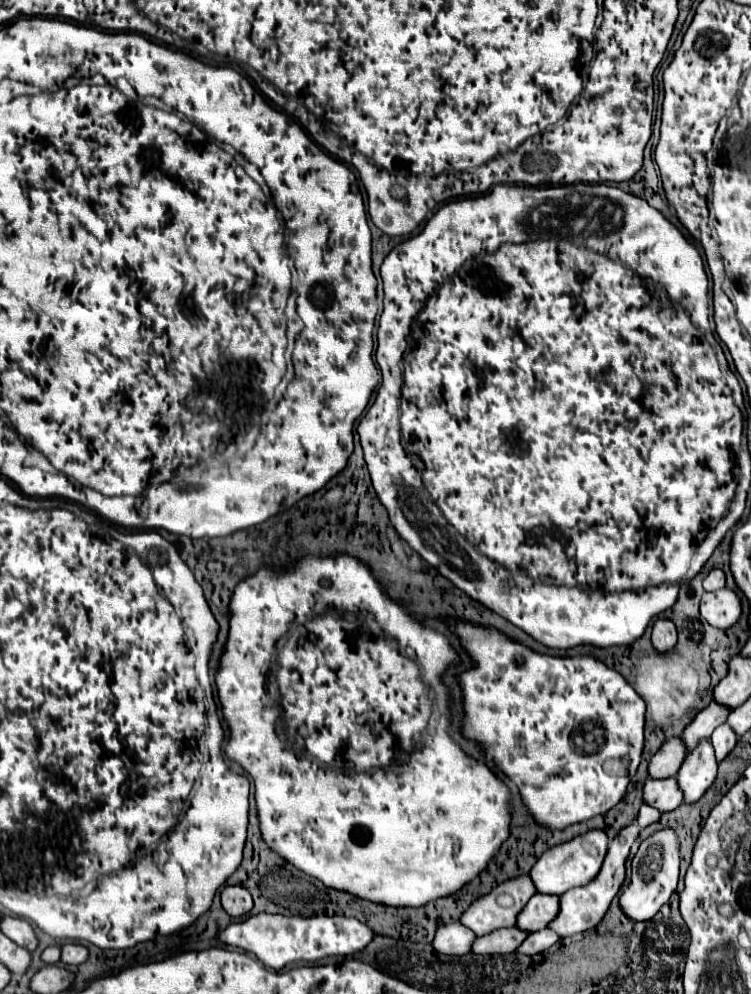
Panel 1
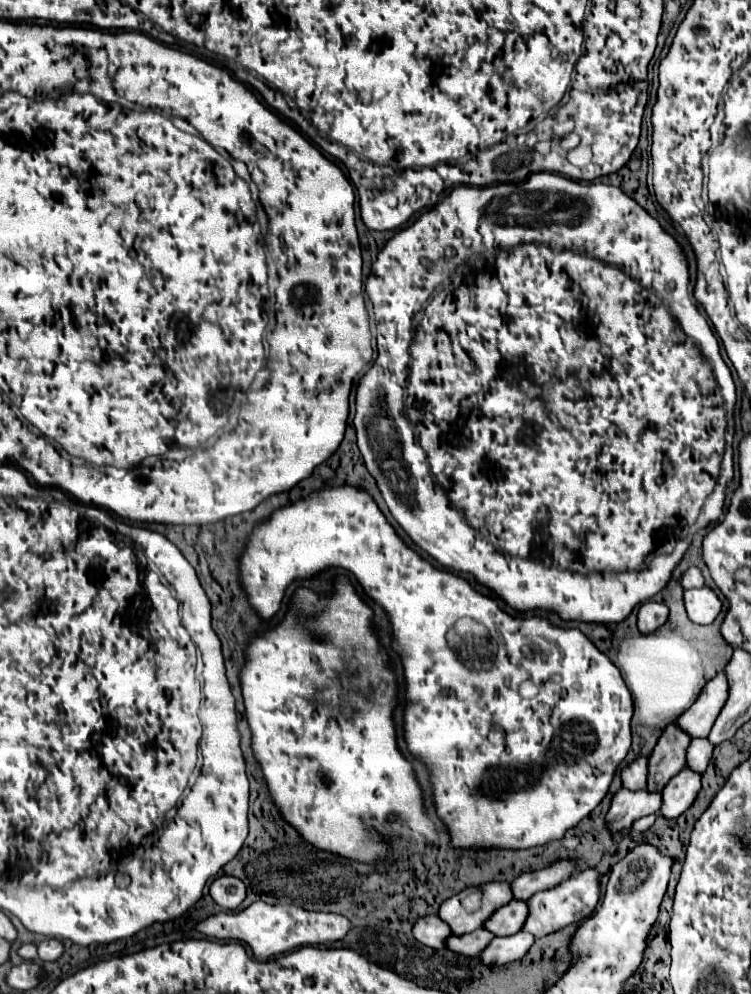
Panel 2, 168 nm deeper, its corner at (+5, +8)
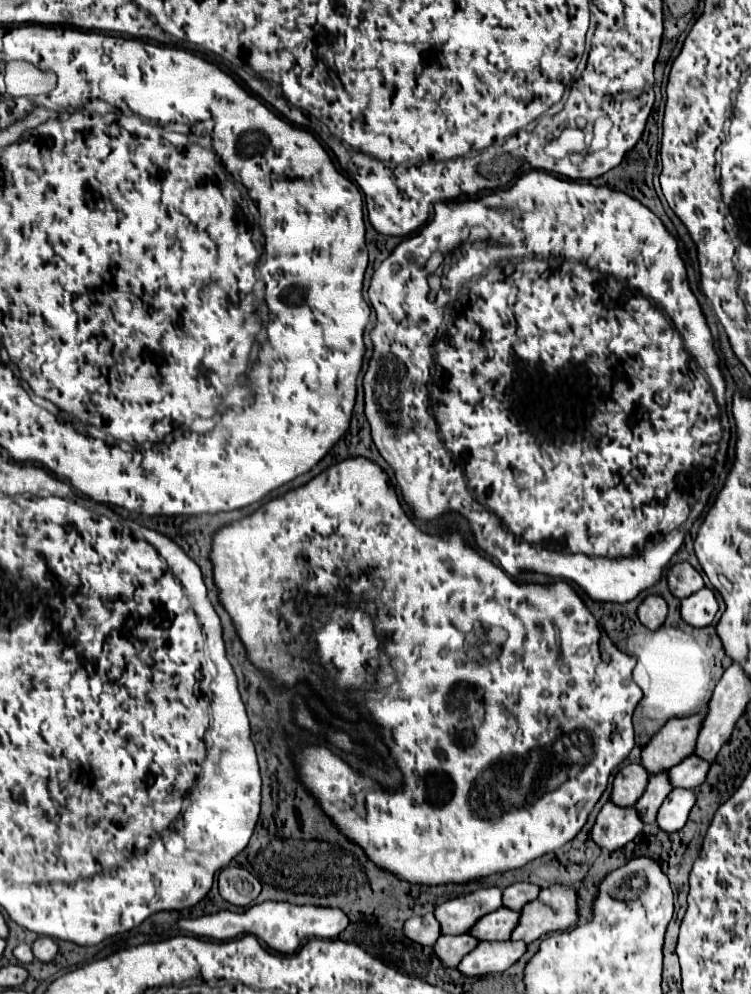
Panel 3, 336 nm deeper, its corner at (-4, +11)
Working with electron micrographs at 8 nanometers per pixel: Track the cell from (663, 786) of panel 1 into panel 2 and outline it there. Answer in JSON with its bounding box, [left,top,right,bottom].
[605,788,661,836]

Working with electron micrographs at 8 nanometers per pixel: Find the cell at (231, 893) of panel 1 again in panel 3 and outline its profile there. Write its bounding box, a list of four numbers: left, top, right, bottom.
[218,867,260,907]

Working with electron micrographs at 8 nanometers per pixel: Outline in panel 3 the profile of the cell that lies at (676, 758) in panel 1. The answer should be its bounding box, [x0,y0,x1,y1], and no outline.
[612,763,650,807]

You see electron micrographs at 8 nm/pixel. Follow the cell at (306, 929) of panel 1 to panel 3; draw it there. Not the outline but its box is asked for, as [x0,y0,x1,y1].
[178,901,348,955]

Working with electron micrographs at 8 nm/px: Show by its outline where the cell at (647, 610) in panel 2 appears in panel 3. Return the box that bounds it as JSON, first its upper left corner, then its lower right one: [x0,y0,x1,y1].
[638,595,668,631]

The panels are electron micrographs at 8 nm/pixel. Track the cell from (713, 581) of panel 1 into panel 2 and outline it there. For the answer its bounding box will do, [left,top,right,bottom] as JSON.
[681,568,703,590]

